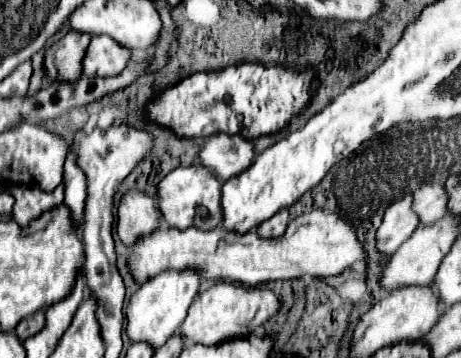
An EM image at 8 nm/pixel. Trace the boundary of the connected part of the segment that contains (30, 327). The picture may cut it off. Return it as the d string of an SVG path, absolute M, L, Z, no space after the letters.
M36 311L36 315L30 315L28 319L22 319L18 323L16 333L18 333L20 341L24 341L24 339L40 333L44 329L44 325L46 325L46 311Z

